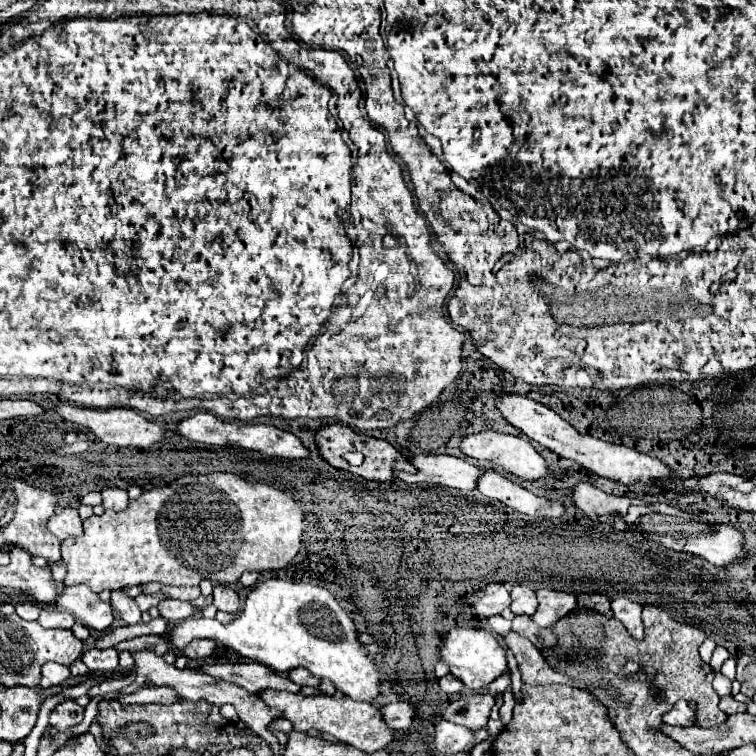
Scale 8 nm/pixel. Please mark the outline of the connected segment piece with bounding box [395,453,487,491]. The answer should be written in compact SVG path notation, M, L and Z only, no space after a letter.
M413 455L411 465L417 469L417 473L395 473L397 479L405 483L429 483L429 485L441 485L451 489L463 489L471 491L477 487L477 479L487 469L475 467L467 463L465 459L457 459L451 455Z

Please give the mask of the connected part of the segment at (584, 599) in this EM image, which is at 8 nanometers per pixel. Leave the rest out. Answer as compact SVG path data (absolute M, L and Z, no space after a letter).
M591 593L591 595L577 595L577 607L581 609L591 609L591 611L597 611L605 617L611 615L611 609L609 609L609 599L605 595L599 595L599 593Z

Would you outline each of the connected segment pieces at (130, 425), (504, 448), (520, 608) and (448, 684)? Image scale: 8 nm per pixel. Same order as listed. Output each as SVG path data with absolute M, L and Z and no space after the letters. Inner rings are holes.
M57 403L55 411L65 419L75 425L81 425L95 433L97 439L103 443L115 445L115 447L147 447L147 443L157 443L163 439L165 431L161 429L159 423L147 421L143 415L139 415L135 409L127 407L113 407L113 409L89 409L89 407L73 407L69 403Z
M481 431L481 433L467 435L467 437L461 439L459 449L463 451L463 455L473 457L477 461L487 461L495 469L501 469L501 471L505 471L513 477L519 477L519 479L533 481L533 479L545 477L549 473L549 469L545 465L545 459L533 449L533 445L527 439L505 435L505 433L499 433L499 431Z
M515 585L511 589L511 599L513 603L509 609L513 611L513 615L531 615L537 609L537 597L529 587Z
M445 675L445 677L441 677L439 679L439 685L441 685L441 689L445 691L445 693L461 693L461 691L465 691L465 687L463 687L463 683L457 679L457 677L453 677L453 675Z

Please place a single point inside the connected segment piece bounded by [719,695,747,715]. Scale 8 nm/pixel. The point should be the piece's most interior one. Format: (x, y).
(728, 704)

